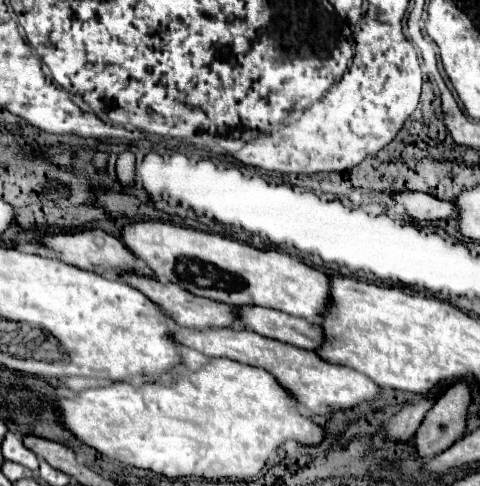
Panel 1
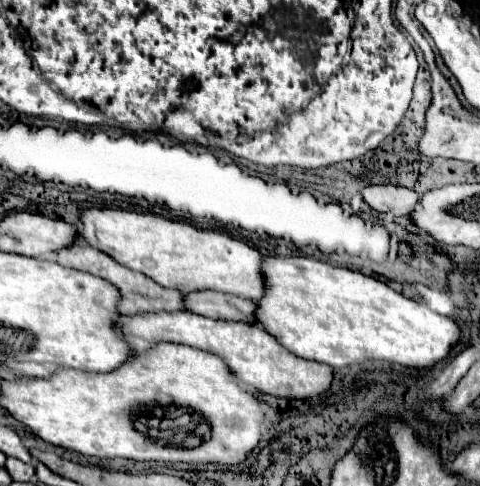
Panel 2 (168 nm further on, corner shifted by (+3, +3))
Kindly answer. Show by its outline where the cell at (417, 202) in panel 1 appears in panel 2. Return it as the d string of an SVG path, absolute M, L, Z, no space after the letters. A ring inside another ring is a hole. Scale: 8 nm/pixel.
M367 185L361 191L365 203L379 213L393 213L393 215L409 215L413 205L417 205L417 193L397 185Z

